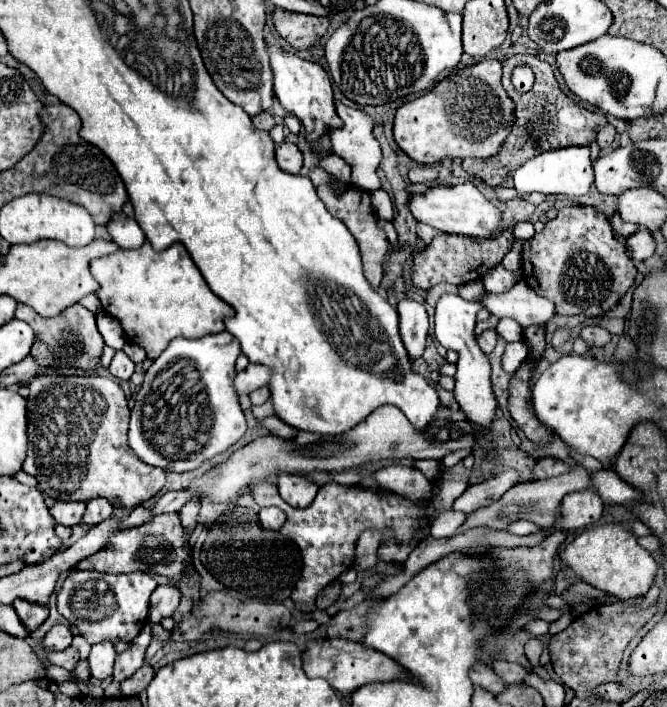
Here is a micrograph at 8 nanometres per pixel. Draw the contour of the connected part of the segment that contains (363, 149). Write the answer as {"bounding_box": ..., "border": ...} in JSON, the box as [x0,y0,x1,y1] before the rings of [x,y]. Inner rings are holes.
{"bounding_box":[329,102,381,192],"border":[[[335,102],[335,108],[337,108],[339,118],[343,120],[343,128],[341,130],[331,130],[331,134],[329,134],[335,154],[341,156],[351,166],[351,170],[353,170],[351,184],[353,186],[357,186],[359,190],[365,190],[365,192],[377,190],[381,184],[379,184],[379,176],[377,176],[375,170],[381,164],[381,148],[379,148],[379,142],[373,136],[371,118],[363,110],[349,108],[349,106],[341,104],[341,102]]]}

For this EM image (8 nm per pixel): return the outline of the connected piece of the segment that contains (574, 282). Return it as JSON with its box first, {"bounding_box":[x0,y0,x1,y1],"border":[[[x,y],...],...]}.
{"bounding_box":[521,206,637,316],"border":[[[567,206],[561,208],[557,218],[547,222],[541,232],[537,232],[531,240],[523,242],[521,248],[523,258],[523,278],[529,278],[529,286],[539,294],[549,298],[555,304],[555,314],[583,314],[583,316],[601,316],[609,312],[619,298],[633,286],[637,268],[633,260],[627,256],[625,236],[615,234],[609,226],[605,214],[593,206]]]}

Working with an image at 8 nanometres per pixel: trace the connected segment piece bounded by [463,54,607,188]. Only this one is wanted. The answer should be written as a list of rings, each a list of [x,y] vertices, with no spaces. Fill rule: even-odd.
[[[517,54],[509,60],[505,60],[503,62],[503,86],[505,86],[509,98],[515,102],[515,124],[513,124],[513,130],[511,130],[507,142],[503,144],[503,150],[495,158],[487,158],[487,160],[465,158],[463,160],[463,170],[465,172],[469,172],[473,176],[479,176],[485,184],[489,184],[493,188],[501,186],[511,172],[515,172],[519,166],[523,166],[529,158],[533,158],[537,154],[543,154],[543,152],[555,150],[555,148],[585,146],[585,144],[595,142],[597,130],[607,124],[605,114],[591,112],[591,110],[583,108],[581,104],[573,102],[567,94],[563,94],[551,66],[547,62],[535,58],[535,56]],[[523,64],[529,66],[535,72],[535,84],[525,94],[517,92],[511,84],[513,68],[523,66]]]

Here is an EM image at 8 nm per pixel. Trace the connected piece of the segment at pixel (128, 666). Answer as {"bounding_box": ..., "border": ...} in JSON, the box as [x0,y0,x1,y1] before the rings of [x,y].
{"bounding_box":[112,624,151,687],"border":[[[151,624],[143,626],[141,634],[137,634],[137,638],[131,642],[131,646],[125,652],[117,654],[115,672],[112,675],[112,686],[116,687],[123,680],[131,678],[145,664],[145,652],[147,652],[149,644],[151,644]]]}

